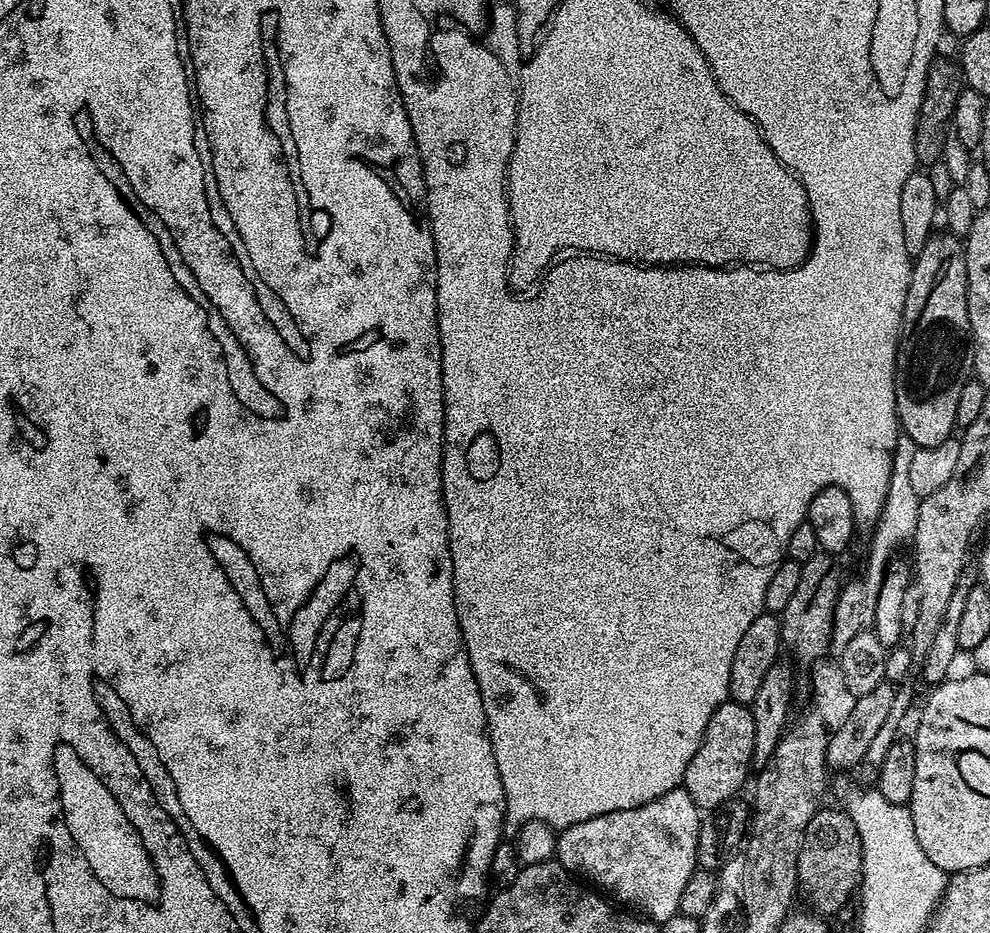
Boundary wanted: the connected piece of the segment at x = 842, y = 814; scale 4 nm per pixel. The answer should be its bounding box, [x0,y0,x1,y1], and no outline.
[796,806,862,914]

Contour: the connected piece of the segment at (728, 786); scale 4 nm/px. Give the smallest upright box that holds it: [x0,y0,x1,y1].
[683,698,754,810]

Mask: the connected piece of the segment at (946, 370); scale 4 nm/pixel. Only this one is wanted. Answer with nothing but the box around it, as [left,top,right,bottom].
[896,230,973,448]

